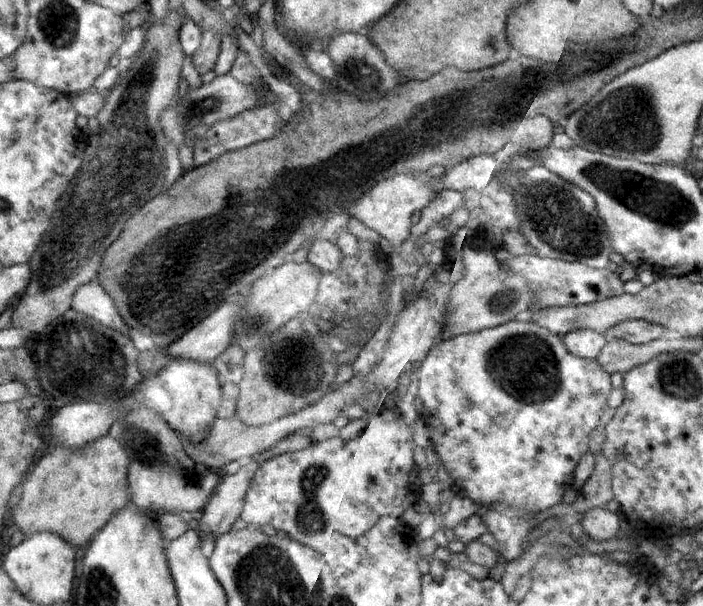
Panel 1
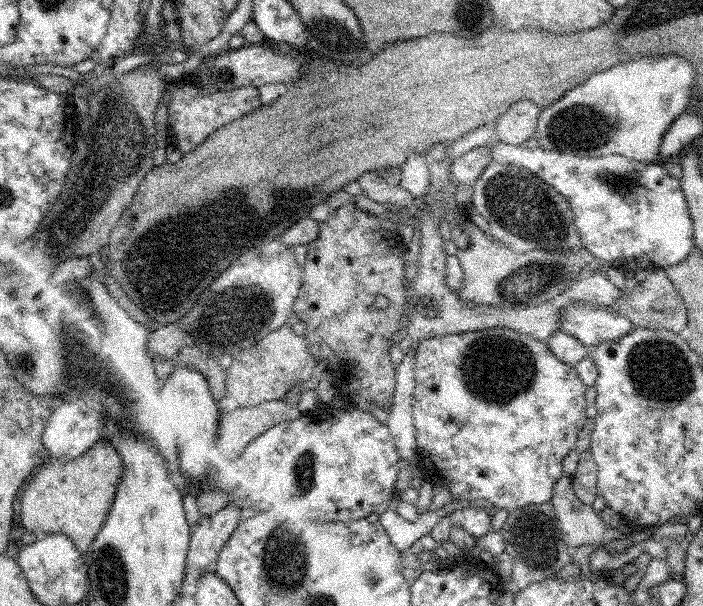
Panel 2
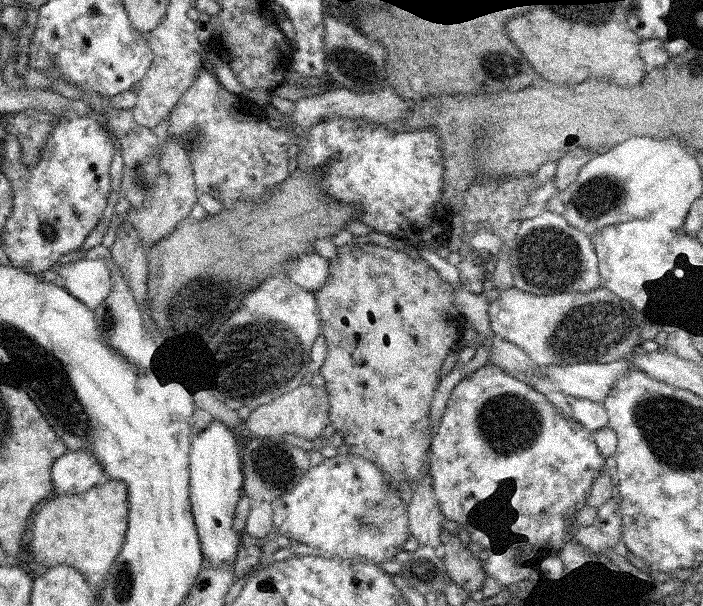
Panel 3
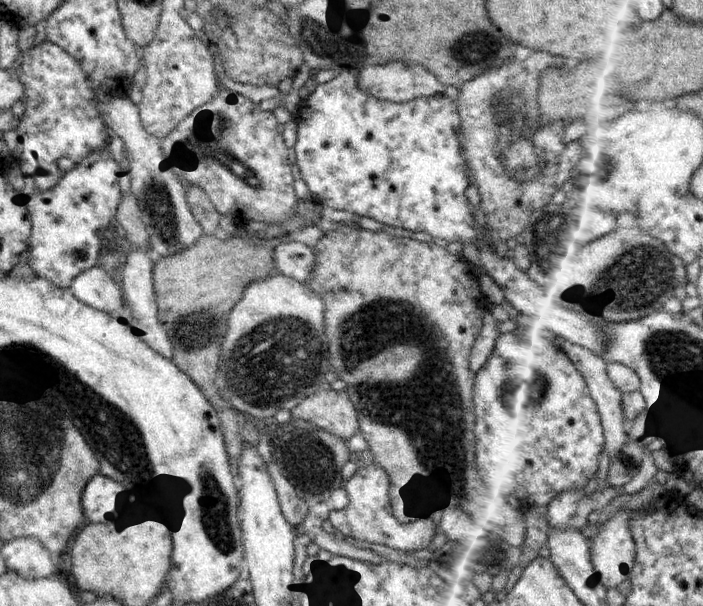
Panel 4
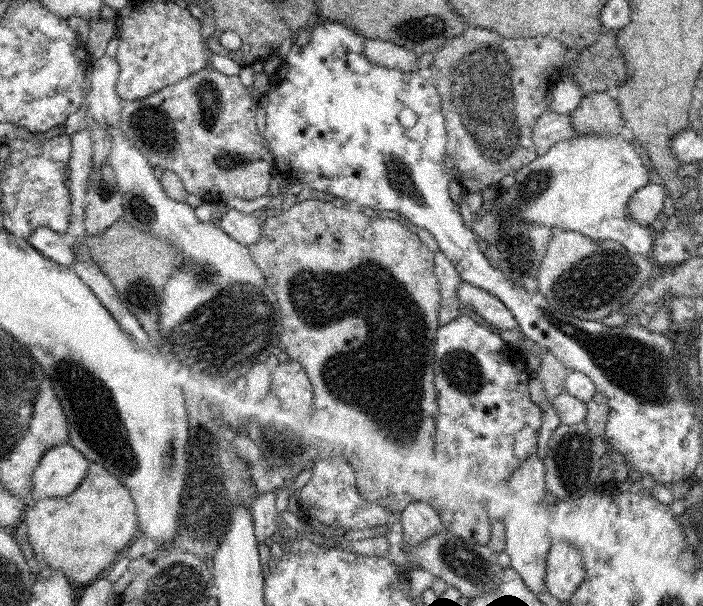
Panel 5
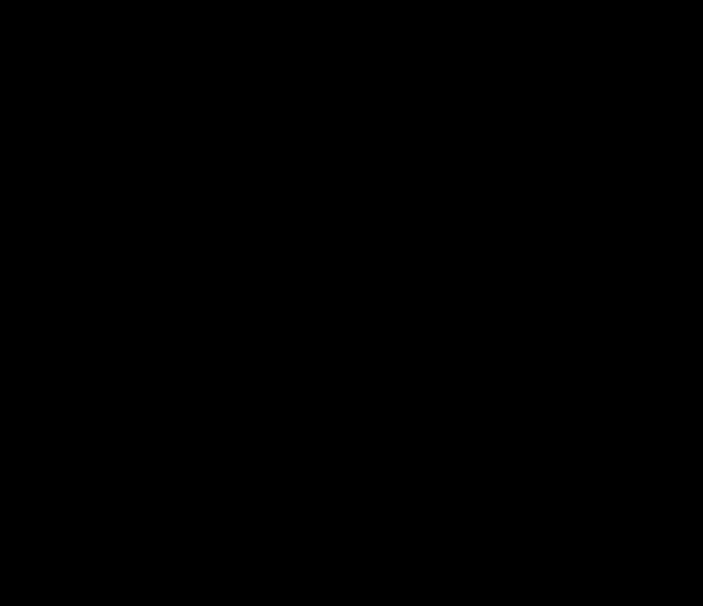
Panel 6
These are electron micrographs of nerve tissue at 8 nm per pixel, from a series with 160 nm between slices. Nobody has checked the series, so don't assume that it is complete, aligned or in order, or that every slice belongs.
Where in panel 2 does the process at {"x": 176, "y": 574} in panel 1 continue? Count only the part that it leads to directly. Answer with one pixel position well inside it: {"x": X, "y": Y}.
{"x": 217, "y": 604}

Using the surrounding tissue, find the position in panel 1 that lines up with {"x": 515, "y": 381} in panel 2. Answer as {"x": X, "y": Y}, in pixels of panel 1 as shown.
{"x": 531, "y": 383}

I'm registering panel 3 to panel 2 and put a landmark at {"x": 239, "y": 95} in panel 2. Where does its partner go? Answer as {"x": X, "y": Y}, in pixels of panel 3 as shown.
{"x": 278, "y": 135}

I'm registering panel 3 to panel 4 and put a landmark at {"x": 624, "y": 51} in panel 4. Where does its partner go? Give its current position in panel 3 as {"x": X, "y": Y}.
{"x": 623, "y": 98}

